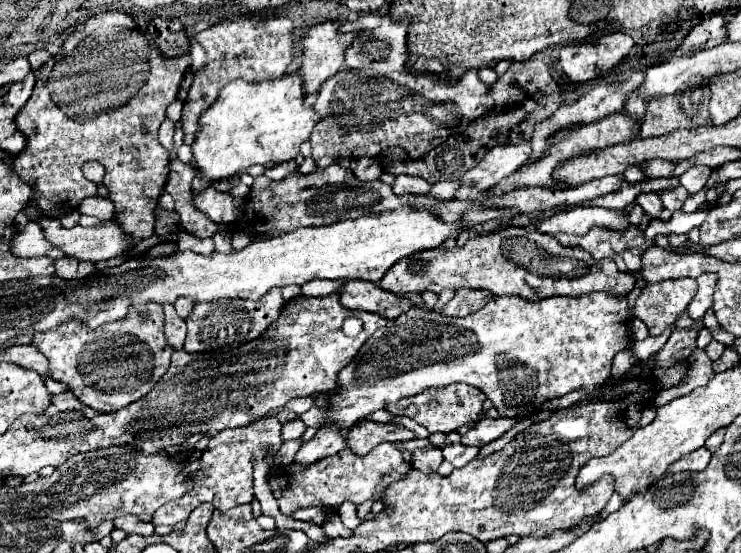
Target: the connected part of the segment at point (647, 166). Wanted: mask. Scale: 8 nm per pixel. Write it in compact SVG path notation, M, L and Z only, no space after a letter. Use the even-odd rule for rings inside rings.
M648 160L642 164L646 176L650 178L670 178L674 174L676 162L666 162L666 160Z

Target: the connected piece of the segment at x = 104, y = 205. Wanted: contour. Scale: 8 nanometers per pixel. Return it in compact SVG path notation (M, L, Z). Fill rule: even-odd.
M100 196L86 198L86 202L82 202L78 206L78 210L80 210L80 214L96 216L102 222L108 222L108 220L114 218L114 204L112 204L110 198L100 198Z

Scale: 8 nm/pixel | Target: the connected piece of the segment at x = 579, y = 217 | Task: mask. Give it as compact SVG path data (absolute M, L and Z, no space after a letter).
M588 206L588 208L574 208L574 210L568 210L568 212L558 212L558 214L552 216L552 220L542 222L538 226L538 230L546 232L546 234L566 232L566 234L582 236L592 226L624 230L624 228L630 226L630 220L628 220L628 214L624 210Z

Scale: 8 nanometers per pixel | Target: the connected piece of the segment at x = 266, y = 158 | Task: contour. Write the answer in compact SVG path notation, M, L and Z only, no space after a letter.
M298 74L284 76L278 80L266 80L262 84L248 84L244 80L230 82L220 90L220 96L216 98L216 104L208 108L208 112L200 114L200 130L196 132L192 154L194 154L194 168L196 176L204 178L208 182L230 178L254 164L282 164L298 156L300 144L308 140L314 124L320 120L320 116L314 112L314 108L304 106L304 94L302 94L302 80Z

